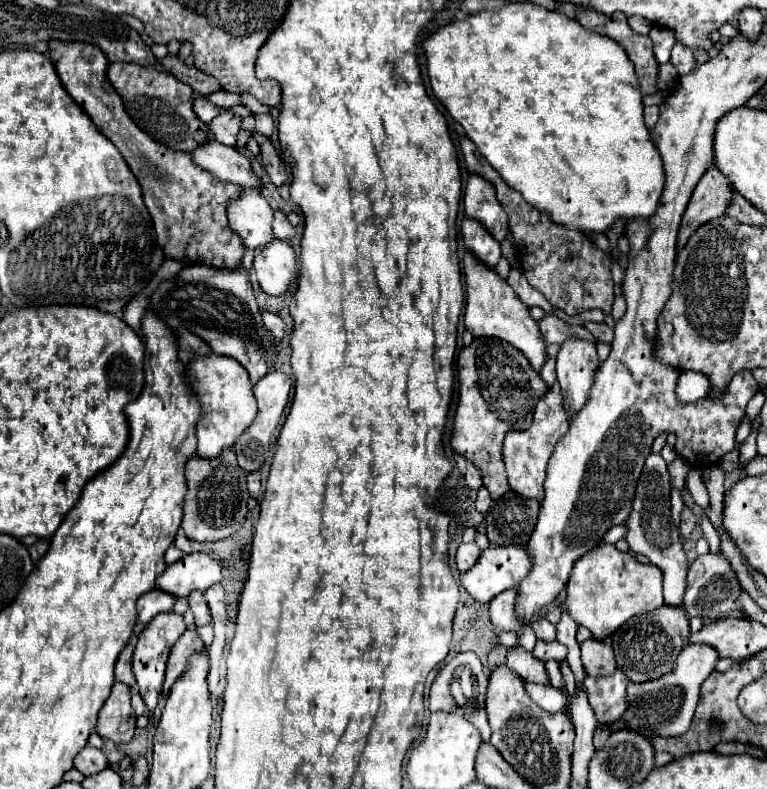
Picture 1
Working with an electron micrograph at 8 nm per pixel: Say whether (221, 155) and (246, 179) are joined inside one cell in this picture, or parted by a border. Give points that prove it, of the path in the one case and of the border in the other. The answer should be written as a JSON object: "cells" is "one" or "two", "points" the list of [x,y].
{"cells":"one","points":[[233,168]]}

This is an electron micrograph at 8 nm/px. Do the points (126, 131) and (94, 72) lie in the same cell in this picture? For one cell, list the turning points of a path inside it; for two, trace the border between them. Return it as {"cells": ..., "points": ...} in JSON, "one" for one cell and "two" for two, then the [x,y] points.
{"cells":"one","points":[[113,99]]}

